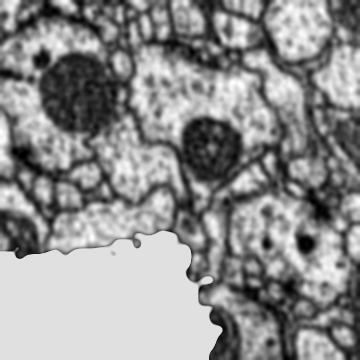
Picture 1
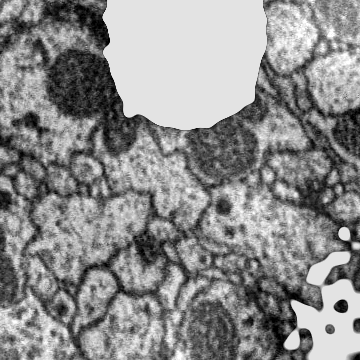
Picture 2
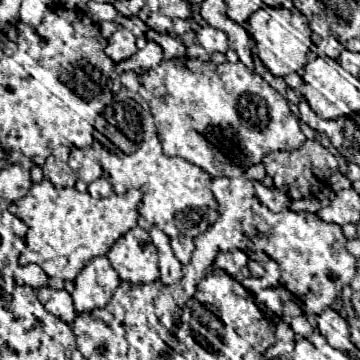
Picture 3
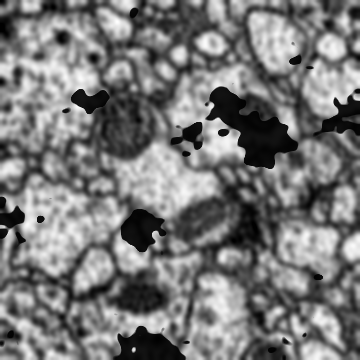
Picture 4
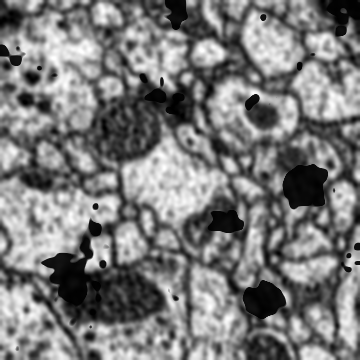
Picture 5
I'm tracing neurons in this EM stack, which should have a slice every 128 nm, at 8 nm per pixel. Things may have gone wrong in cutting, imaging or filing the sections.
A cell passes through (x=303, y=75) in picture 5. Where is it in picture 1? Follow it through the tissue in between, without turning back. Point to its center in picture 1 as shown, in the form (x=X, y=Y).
(x=355, y=77)

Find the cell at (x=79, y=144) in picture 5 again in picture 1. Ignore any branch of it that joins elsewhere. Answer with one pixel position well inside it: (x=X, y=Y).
(x=88, y=175)

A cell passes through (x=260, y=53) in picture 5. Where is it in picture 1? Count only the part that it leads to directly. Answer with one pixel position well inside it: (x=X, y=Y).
(x=299, y=22)

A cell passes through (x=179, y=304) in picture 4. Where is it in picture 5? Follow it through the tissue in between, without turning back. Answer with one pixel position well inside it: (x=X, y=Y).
(x=131, y=323)

